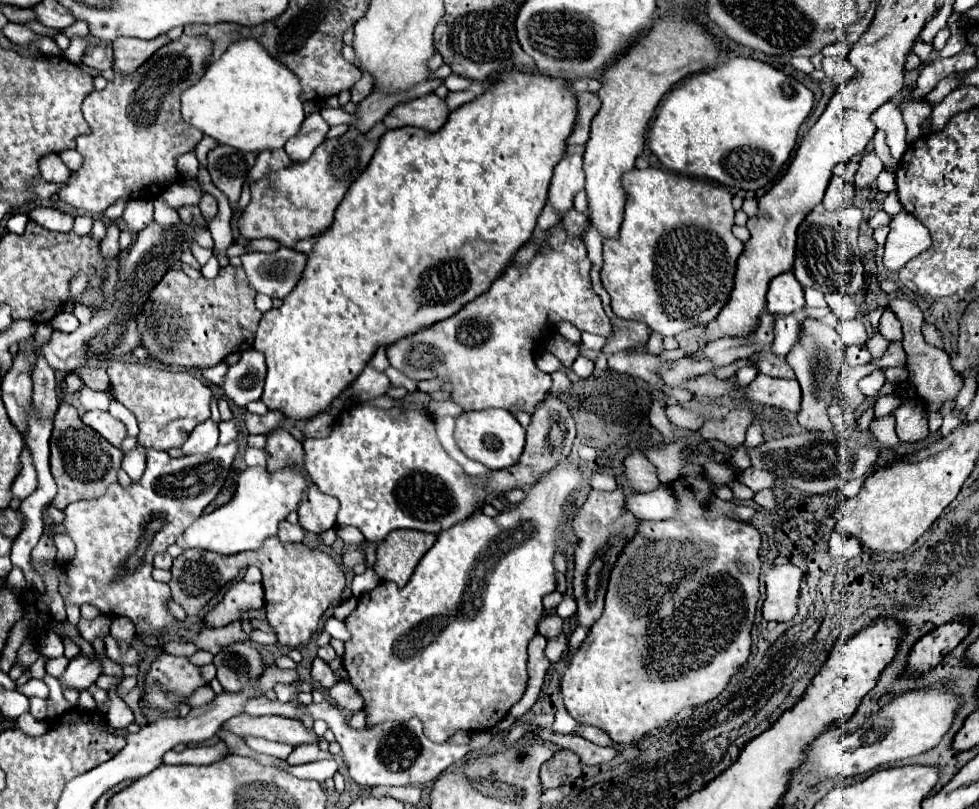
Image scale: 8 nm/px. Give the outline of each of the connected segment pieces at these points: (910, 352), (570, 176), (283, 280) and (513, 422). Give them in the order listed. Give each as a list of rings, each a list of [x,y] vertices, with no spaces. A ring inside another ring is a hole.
[[[895,298],[895,300],[889,300],[889,310],[895,312],[895,316],[899,318],[901,326],[903,326],[903,348],[905,348],[905,354],[907,354],[909,380],[917,386],[917,396],[925,404],[925,410],[927,410],[927,416],[929,416],[929,430],[937,432],[943,422],[941,406],[947,400],[953,400],[959,394],[959,390],[963,386],[963,376],[953,370],[953,366],[949,362],[949,356],[943,350],[925,342],[925,338],[921,334],[923,312],[915,304]]]
[[[567,154],[555,166],[549,188],[549,202],[563,216],[573,206],[573,196],[585,186],[583,180],[583,154]]]
[[[281,246],[277,252],[251,252],[241,256],[241,260],[247,280],[255,292],[283,300],[295,288],[307,256]]]
[[[489,408],[483,412],[463,412],[461,416],[457,416],[455,440],[463,454],[471,460],[485,464],[491,470],[505,470],[511,464],[517,464],[525,446],[525,430],[511,412]]]

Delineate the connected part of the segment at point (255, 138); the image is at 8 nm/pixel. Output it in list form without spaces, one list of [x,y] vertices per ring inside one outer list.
[[[255,38],[233,42],[227,52],[213,62],[199,84],[181,96],[183,118],[203,134],[241,152],[263,152],[283,148],[305,120],[297,74],[273,58]]]

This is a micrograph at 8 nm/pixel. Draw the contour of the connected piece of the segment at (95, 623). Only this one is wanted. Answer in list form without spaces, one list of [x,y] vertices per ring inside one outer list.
[[[99,616],[95,620],[81,620],[79,622],[79,634],[93,644],[95,638],[105,638],[109,634],[109,624],[111,624],[111,618],[109,616]]]

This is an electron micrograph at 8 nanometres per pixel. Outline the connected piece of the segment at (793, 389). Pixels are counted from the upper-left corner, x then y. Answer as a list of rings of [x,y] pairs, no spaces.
[[[757,374],[757,378],[745,388],[745,400],[755,406],[777,406],[783,410],[799,412],[801,386],[797,380],[783,380]]]

